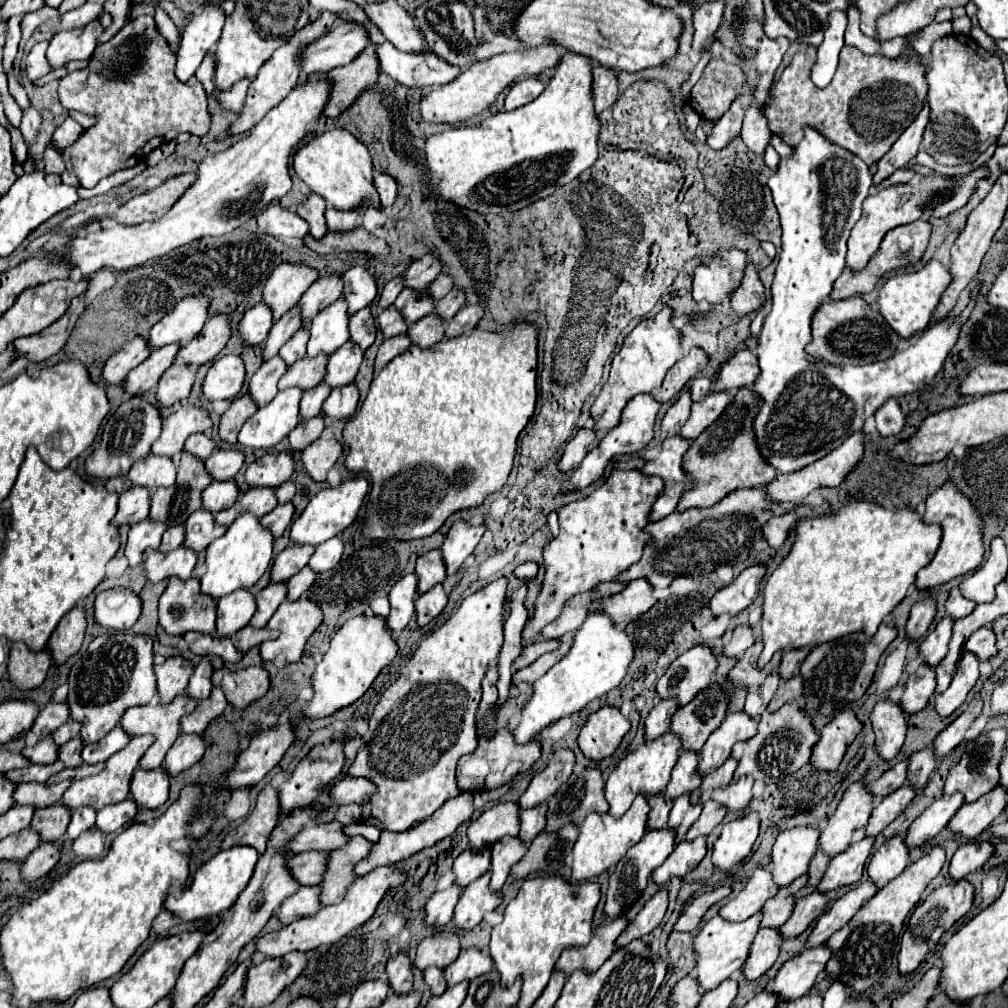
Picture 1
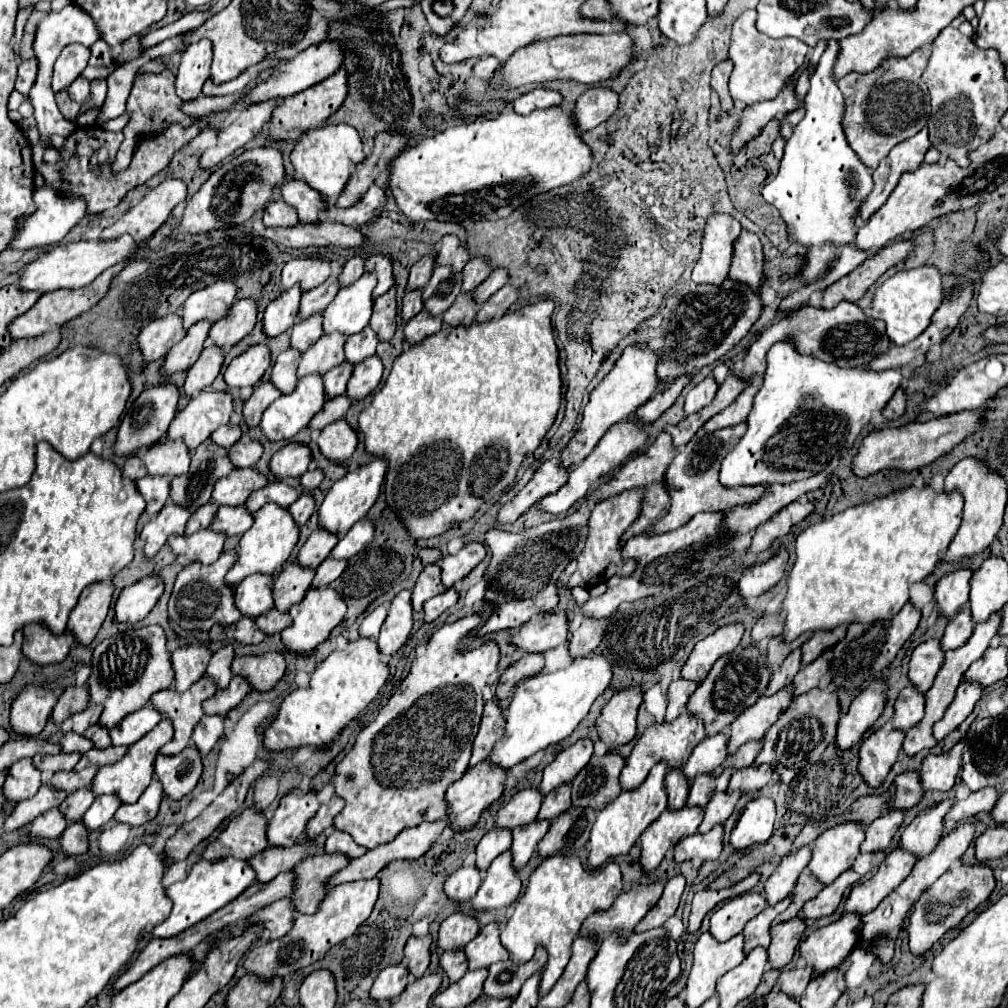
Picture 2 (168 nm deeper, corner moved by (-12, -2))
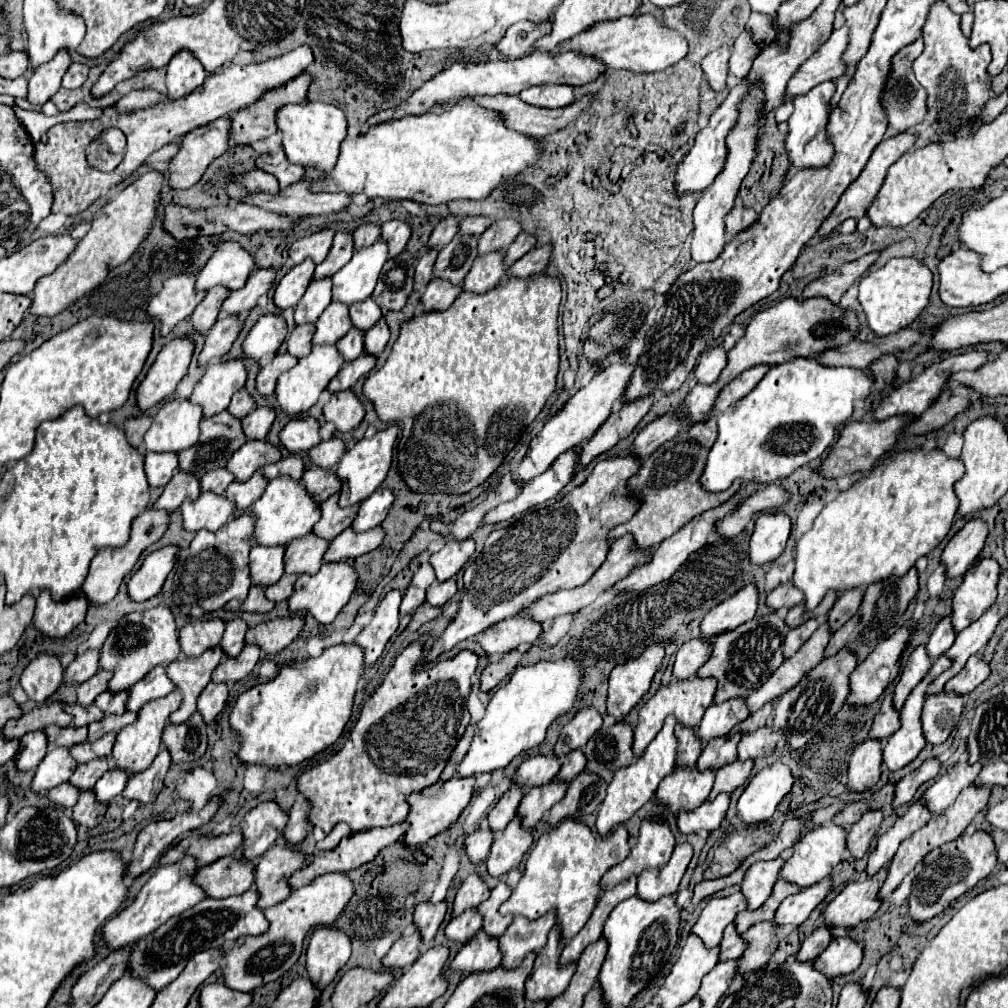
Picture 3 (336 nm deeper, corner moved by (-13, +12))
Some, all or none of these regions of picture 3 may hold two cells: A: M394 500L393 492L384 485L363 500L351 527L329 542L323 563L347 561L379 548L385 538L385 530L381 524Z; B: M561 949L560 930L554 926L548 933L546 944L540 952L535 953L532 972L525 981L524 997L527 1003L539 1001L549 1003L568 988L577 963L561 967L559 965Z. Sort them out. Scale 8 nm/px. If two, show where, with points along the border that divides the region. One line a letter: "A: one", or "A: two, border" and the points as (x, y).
A: two, border (351, 527), (356, 532), (367, 531), (376, 526), (380, 527)
B: one

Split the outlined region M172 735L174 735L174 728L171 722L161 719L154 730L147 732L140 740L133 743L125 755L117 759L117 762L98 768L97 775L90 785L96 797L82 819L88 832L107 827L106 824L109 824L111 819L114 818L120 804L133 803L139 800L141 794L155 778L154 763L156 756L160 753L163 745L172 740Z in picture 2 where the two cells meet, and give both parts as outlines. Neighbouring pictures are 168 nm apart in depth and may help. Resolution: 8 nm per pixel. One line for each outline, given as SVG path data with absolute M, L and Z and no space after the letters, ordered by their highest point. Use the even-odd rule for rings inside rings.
M161 719L154 730L147 732L140 740L133 743L125 755L117 759L117 762L98 768L97 775L90 785L96 796L115 794L122 803L137 802L147 786L151 784L152 779L155 778L154 763L156 756L160 753L163 745L172 740L172 735L174 735L174 728L171 722Z
M115 794L96 796L82 819L88 832L107 827L106 824L109 824L114 818L120 804L122 802Z

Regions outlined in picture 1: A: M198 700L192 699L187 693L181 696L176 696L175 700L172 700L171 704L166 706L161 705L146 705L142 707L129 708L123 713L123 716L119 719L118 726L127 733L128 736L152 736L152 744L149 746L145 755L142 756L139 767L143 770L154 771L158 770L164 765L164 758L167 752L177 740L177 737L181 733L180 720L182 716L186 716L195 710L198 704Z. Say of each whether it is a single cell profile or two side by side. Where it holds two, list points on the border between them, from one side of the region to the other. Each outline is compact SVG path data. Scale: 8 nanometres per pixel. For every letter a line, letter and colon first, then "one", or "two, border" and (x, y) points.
A: one

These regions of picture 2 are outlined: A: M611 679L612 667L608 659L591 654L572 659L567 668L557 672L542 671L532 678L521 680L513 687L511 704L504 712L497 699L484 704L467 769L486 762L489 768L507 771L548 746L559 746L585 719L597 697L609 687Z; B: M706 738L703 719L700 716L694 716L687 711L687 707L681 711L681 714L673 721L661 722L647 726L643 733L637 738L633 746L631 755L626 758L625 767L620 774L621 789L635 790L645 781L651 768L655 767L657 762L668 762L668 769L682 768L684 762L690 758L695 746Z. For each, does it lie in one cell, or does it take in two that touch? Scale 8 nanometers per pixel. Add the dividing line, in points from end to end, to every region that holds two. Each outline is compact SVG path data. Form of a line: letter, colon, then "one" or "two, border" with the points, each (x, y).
A: two, border (503, 712), (503, 731), (493, 743), (485, 758), (486, 761)
B: one

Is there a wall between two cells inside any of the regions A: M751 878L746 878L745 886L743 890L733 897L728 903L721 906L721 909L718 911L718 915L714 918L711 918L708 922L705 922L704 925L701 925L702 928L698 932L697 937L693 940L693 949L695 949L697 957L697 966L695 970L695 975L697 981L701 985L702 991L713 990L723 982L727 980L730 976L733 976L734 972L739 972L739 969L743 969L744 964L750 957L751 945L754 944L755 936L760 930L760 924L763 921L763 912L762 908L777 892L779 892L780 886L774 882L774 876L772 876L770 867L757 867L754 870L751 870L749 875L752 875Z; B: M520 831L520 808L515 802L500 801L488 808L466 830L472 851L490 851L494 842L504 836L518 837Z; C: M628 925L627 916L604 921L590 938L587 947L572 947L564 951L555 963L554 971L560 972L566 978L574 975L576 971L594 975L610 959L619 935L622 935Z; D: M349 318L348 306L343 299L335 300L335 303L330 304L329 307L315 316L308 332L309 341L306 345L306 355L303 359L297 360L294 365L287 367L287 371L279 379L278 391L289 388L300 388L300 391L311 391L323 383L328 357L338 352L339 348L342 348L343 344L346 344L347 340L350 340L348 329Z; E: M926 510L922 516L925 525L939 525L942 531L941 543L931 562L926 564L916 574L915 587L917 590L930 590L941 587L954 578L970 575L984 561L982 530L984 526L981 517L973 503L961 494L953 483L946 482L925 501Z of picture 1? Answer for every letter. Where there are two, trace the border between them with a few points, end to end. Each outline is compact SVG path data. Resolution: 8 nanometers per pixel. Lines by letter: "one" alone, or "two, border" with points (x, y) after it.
A: two, border (761, 911), (741, 921), (732, 921), (720, 914), (718, 915)
B: one
C: one
D: two, border (306, 354), (309, 358), (314, 358), (319, 354), (324, 354), (327, 357)
E: one

